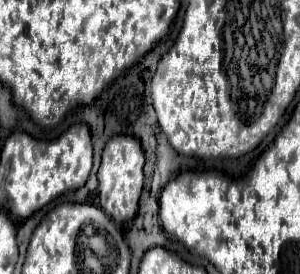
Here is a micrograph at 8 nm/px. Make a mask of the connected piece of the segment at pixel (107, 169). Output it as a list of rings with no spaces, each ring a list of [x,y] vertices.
[[[112,135],[102,151],[102,165],[98,169],[98,199],[100,207],[116,221],[126,223],[138,211],[138,199],[144,185],[144,149],[132,135]]]

